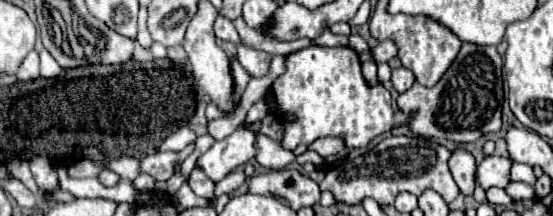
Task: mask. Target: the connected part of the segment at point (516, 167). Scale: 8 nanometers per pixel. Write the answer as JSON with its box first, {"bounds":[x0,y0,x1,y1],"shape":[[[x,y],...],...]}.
{"bounds":[512,162,536,184],"shape":[[[512,162],[512,180],[534,184],[536,182],[536,176],[532,172],[532,166],[522,164],[522,162]]]}

